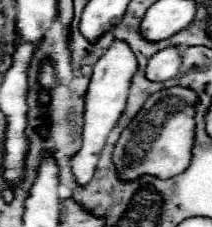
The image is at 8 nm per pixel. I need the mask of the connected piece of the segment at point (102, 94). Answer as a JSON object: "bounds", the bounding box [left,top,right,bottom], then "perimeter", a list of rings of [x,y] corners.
{"bounds":[71,39,139,185],"perimeter":[[[115,39],[113,45],[105,51],[105,55],[95,63],[93,67],[93,75],[91,75],[91,83],[89,89],[85,93],[85,125],[83,125],[83,145],[81,151],[71,159],[71,171],[77,177],[77,181],[81,185],[85,185],[95,171],[99,153],[107,141],[109,131],[115,127],[117,119],[121,117],[125,103],[127,103],[127,95],[131,89],[131,79],[137,73],[139,63],[135,59],[135,53],[131,51],[131,47],[121,41]]]}

